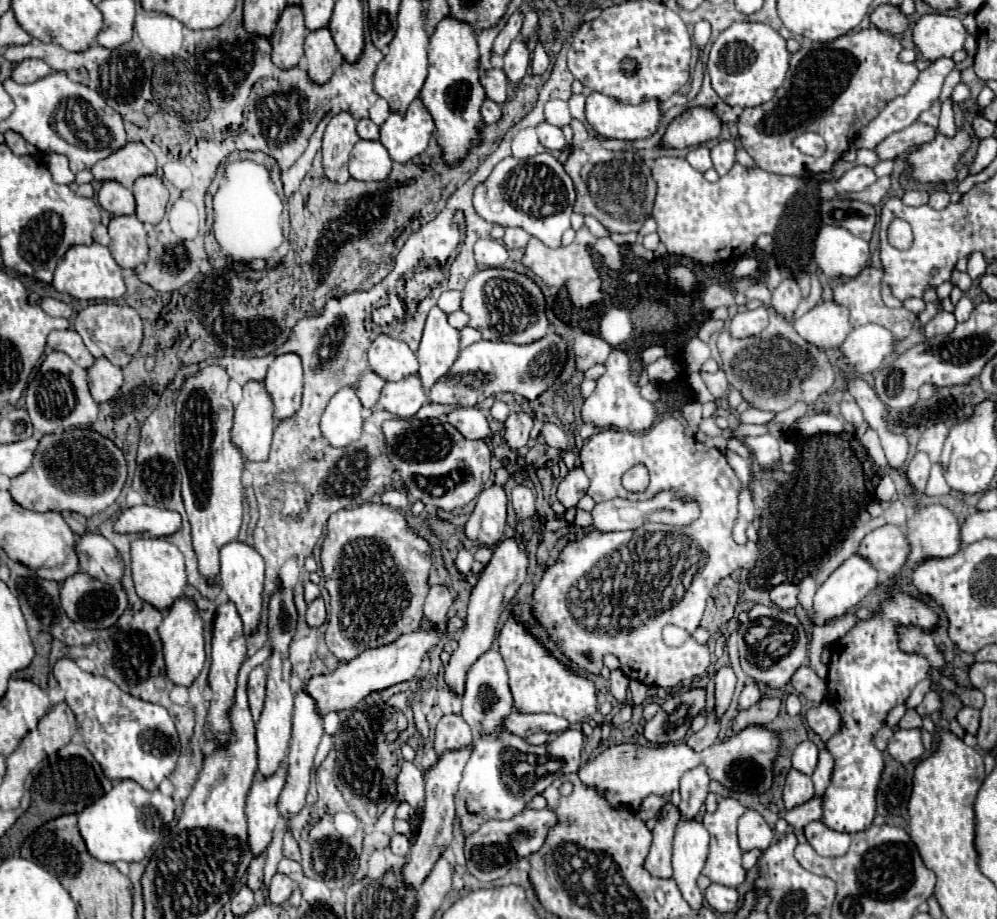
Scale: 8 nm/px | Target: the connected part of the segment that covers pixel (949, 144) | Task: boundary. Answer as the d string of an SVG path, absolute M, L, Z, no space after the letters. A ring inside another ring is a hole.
M958 131L954 139L946 139L940 133L928 145L922 145L918 151L908 155L912 165L912 177L920 183L938 183L956 179L958 157L970 147L970 133Z

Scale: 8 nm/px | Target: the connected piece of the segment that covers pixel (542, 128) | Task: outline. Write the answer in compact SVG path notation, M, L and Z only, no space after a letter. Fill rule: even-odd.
M540 123L536 127L538 131L538 137L540 137L540 143L546 147L546 149L564 149L566 145L566 139L564 139L564 133L560 127L556 125L550 125L550 123Z

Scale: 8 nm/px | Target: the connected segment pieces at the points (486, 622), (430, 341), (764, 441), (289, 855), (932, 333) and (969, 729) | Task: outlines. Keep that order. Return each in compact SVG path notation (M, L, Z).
M506 537L504 541L500 541L494 547L492 559L488 561L488 565L484 567L484 571L478 577L478 583L472 589L470 595L470 603L468 603L468 617L466 617L466 627L462 629L462 635L458 639L460 647L452 653L450 663L446 665L446 685L450 687L452 693L456 695L464 695L464 683L466 683L466 675L470 671L470 667L476 663L476 659L486 653L490 649L490 645L494 643L496 637L496 623L500 619L500 613L504 611L506 603L516 595L516 591L520 589L520 585L526 579L526 569L528 569L528 555L524 551L524 547L520 547L520 539L518 537Z
M432 307L426 319L422 343L418 349L420 379L424 389L430 389L444 377L460 355L460 329L448 323L448 313Z
M760 435L760 437L748 437L746 445L752 449L756 461L762 465L762 469L768 469L770 463L780 461L780 451L776 445L776 439L772 435Z
M290 833L284 835L284 847L282 847L282 855L286 859L292 859L292 861L300 861L300 851L298 851L298 843L294 841L294 837Z
M942 311L942 313L938 313L938 315L930 321L930 325L926 325L924 333L926 333L928 339L932 339L932 337L936 337L936 335L948 335L948 333L952 333L954 327L956 327L954 315Z
M962 707L958 713L958 723L962 725L962 729L970 735L978 733L980 727L980 711L972 709L972 707Z

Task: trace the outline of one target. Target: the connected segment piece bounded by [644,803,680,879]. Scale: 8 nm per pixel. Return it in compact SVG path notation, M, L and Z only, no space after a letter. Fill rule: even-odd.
M666 803L662 807L660 819L654 827L654 841L650 847L650 853L644 861L646 871L652 877L662 877L662 879L670 879L672 877L672 837L674 837L674 829L676 829L676 821L678 821L680 813L674 805Z

